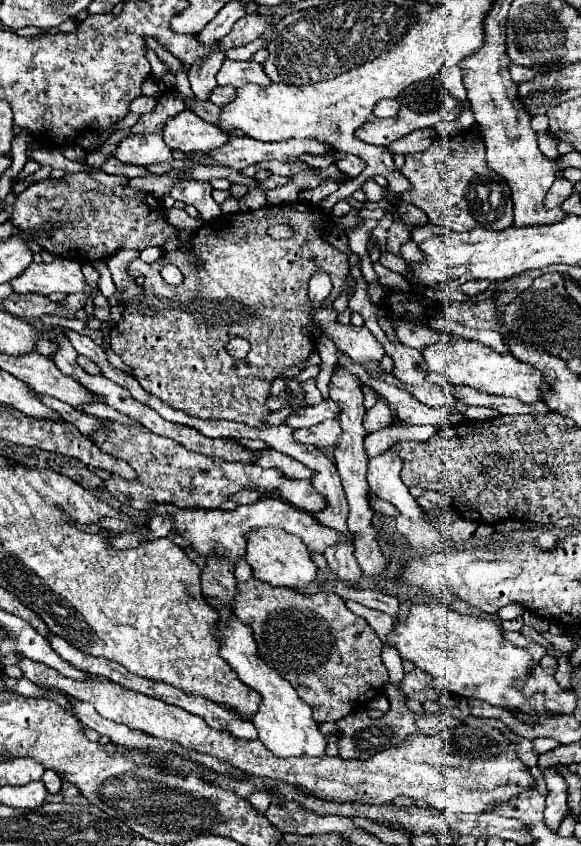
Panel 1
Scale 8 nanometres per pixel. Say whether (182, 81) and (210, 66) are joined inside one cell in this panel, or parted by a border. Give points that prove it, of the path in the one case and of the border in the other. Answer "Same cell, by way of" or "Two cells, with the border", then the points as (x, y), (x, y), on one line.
Two cells, with the border (188, 75), (189, 83), (191, 83), (191, 89), (195, 94), (194, 98)

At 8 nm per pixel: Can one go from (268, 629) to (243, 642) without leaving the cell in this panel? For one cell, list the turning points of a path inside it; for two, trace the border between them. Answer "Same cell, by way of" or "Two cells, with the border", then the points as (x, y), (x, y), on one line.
Two cells, with the border (234, 616), (237, 616), (241, 623), (246, 623), (253, 630), (261, 659), (269, 667), (277, 671), (282, 678), (289, 681), (291, 687), (304, 701)

